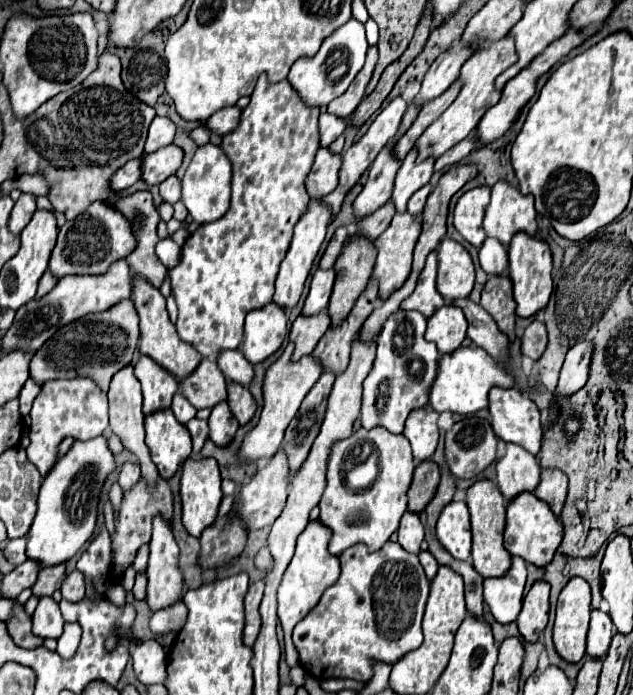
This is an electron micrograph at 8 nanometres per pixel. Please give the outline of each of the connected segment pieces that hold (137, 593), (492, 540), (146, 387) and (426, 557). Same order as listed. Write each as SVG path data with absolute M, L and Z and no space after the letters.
M138 573L135 577L135 584L133 586L133 595L136 600L142 600L146 596L147 577L146 573Z
M481 479L475 481L467 491L467 505L471 513L471 531L473 531L473 549L471 563L481 577L501 577L511 567L511 555L503 547L503 531L505 531L505 497L497 491L493 481Z
M141 355L139 363L135 365L135 375L137 375L137 379L141 383L141 391L143 391L143 413L145 415L171 407L171 399L173 399L179 383L177 383L177 379L173 379L173 375L169 371L165 371L153 359Z
M421 551L419 553L419 561L421 561L421 565L423 565L423 569L425 569L425 575L427 575L427 579L431 581L433 577L435 577L435 573L437 573L437 561L435 561L435 557L429 553L429 551Z

